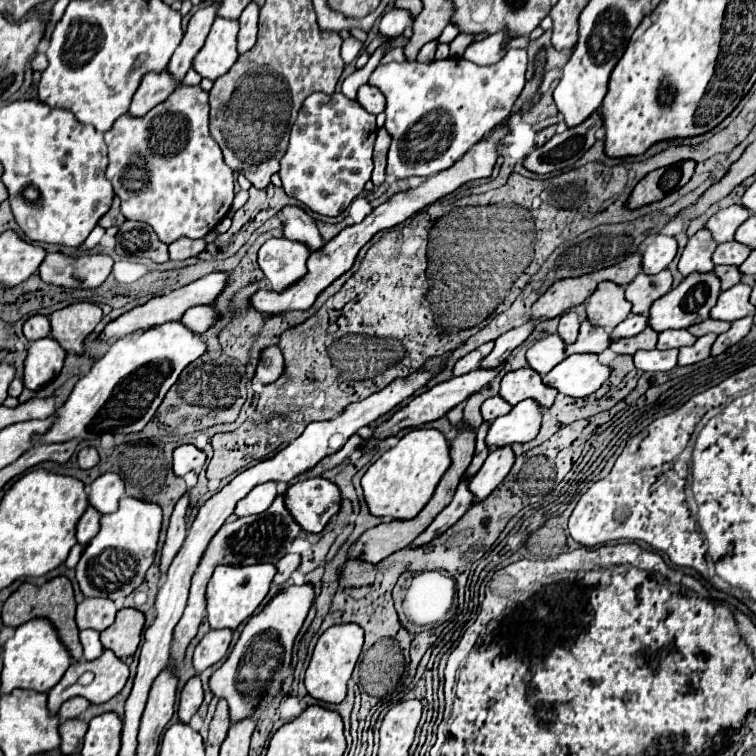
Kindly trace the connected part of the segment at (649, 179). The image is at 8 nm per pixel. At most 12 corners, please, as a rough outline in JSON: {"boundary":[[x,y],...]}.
{"boundary":[[665,169],[643,177],[627,199],[629,209],[639,209],[663,197],[659,177]]}

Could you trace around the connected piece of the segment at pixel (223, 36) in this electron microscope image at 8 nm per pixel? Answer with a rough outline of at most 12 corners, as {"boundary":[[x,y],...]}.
{"boundary":[[217,17],[191,67],[211,81],[237,61],[237,21]]}

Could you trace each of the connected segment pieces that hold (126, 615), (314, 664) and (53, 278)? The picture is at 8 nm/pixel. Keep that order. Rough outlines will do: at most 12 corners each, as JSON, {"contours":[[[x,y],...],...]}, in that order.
{"contours":[[[121,609],[101,633],[103,649],[131,657],[141,641],[145,617]],[[355,623],[329,627],[305,671],[307,693],[341,703],[363,647]],[[51,253],[39,277],[57,287],[97,289],[109,277],[107,255]]]}

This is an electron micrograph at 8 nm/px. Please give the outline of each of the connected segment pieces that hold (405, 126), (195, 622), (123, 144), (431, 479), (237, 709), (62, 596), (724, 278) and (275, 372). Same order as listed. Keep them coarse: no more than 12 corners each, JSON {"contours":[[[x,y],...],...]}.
{"contours":[[[527,51],[387,63],[387,175],[449,169],[505,121]],[[277,495],[265,513],[227,521],[191,579],[167,663],[177,675],[205,615],[217,565],[277,563],[301,527]],[[209,95],[105,133],[121,213],[169,245],[231,209]],[[411,429],[363,475],[369,513],[413,519],[449,469],[437,429]],[[313,585],[279,591],[209,679],[237,723],[273,701]],[[67,577],[23,583],[3,605],[3,625],[49,619],[73,661],[83,657]],[[719,265],[713,273],[721,279],[721,291],[741,279],[733,265]],[[269,347],[261,363],[253,383],[269,385],[285,371],[279,347]]]}

